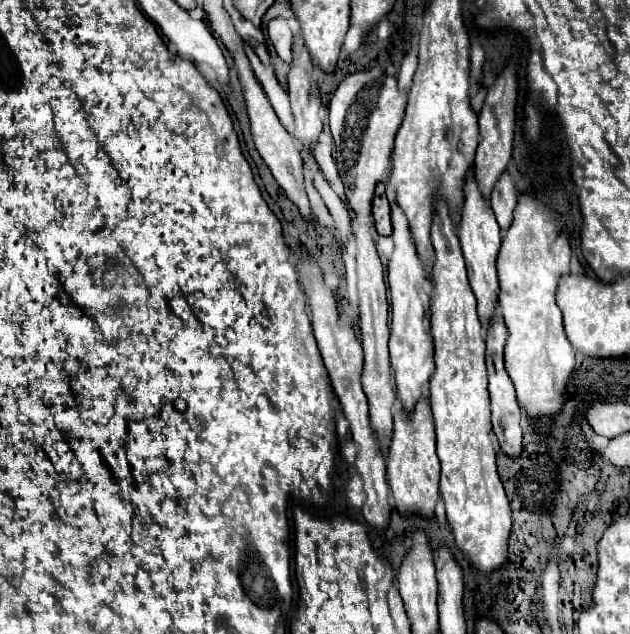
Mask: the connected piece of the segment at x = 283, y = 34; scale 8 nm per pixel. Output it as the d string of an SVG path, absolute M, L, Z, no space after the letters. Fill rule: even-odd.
M284 18L270 20L268 26L266 26L266 30L268 30L270 42L276 48L276 54L284 62L292 62L292 28L288 26L288 22Z

